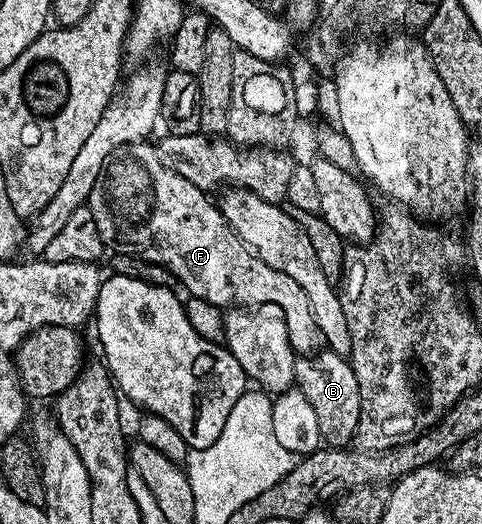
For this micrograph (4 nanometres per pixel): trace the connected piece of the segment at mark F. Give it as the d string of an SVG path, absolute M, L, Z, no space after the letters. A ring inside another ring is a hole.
M156 147L149 152L145 150L145 168L147 166L153 166L153 170L149 174L153 178L155 192L157 192L157 208L155 208L155 218L153 218L153 224L151 224L151 232L159 240L151 246L151 257L157 256L157 252L159 252L159 256L161 254L177 256L177 268L171 266L171 262L162 262L162 265L167 266L167 270L171 270L179 284L181 280L182 286L189 291L188 295L190 297L198 296L218 306L256 306L260 303L275 303L286 316L286 326L289 328L289 338L292 340L294 349L309 348L316 340L319 340L317 323L311 310L311 302L307 302L307 290L303 290L303 286L299 286L299 282L295 282L295 278L287 278L287 274L267 266L267 262L260 260L257 253L248 244L242 242L231 225L225 221L225 215L221 213L220 207L214 201L212 204L208 200L210 197L206 194L206 191L201 190L199 186L193 185L187 178L183 178L183 175L170 167ZM185 218L193 218L195 226L183 226L181 222ZM201 222L203 222L203 234L199 232L199 234L189 236L189 228L191 230L201 230Z

